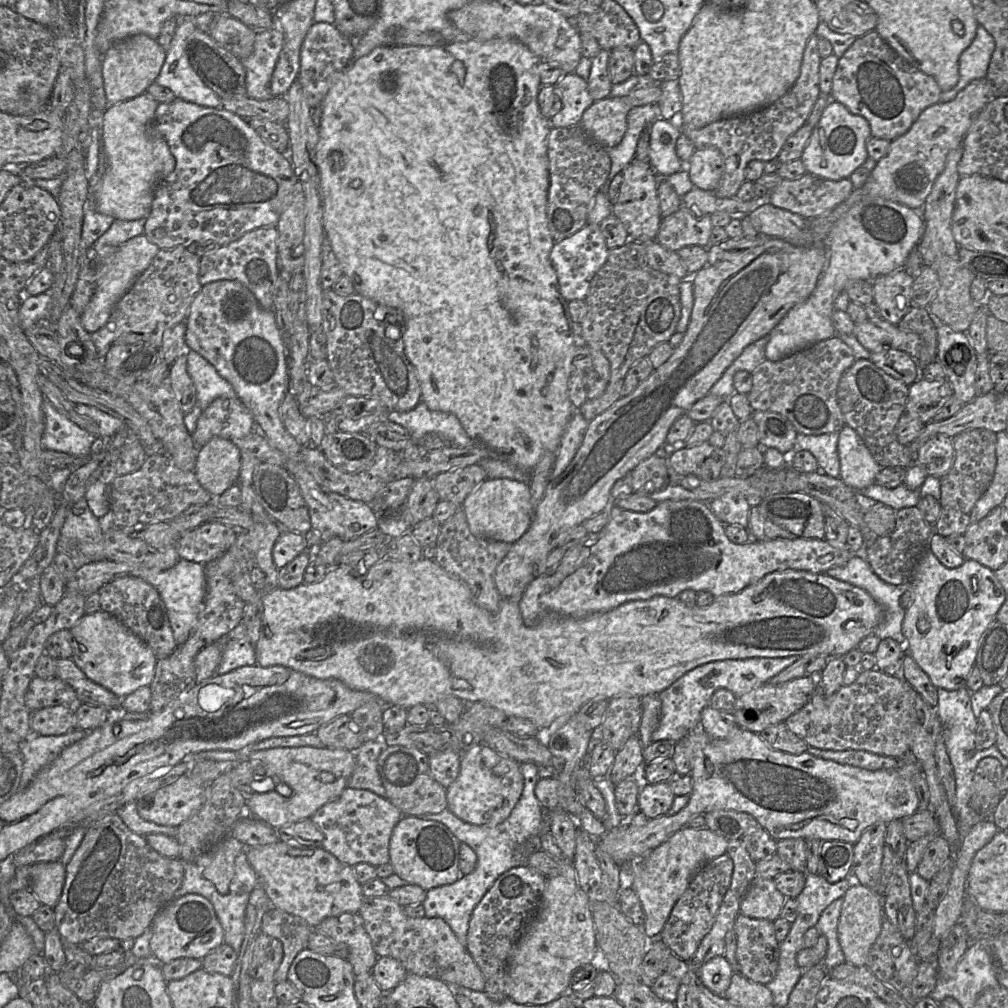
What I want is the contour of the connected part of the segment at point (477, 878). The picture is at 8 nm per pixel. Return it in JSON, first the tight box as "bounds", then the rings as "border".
{"bounds":[422,762,547,947],"border":[[[526,762],[521,763],[520,768],[524,778],[522,795],[509,817],[502,823],[494,826],[473,825],[455,816],[448,808],[440,813],[427,814],[422,817],[444,824],[461,843],[470,846],[477,855],[476,867],[470,874],[461,875],[452,884],[428,890],[422,903],[425,916],[443,919],[450,926],[459,942],[465,947],[469,922],[477,904],[501,874],[511,868],[526,864],[529,856],[524,849],[524,845],[533,837],[540,837],[543,830],[547,830],[545,810],[534,793],[539,780],[539,767],[534,763]]]}

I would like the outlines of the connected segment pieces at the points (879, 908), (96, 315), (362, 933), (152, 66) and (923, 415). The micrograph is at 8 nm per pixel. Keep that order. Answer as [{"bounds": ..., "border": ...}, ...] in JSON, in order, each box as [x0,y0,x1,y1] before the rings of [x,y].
[{"bounds":[838,883,883,966],"border":[[[856,883],[849,887],[843,897],[843,904],[838,921],[838,940],[845,962],[856,966],[866,964],[868,953],[882,929],[883,900],[878,893],[866,886]]]},{"bounds":[81,234,159,333],"border":[[[142,234],[118,247],[110,262],[103,268],[98,279],[97,289],[86,309],[81,313],[81,324],[89,333],[102,328],[109,320],[115,305],[130,290],[136,279],[149,267],[159,252],[159,247]]]},{"bounds":[314,912,378,977],"border":[[[346,912],[336,917],[326,918],[314,930],[334,942],[348,946],[347,960],[352,965],[355,977],[372,973],[378,956],[358,912]]]},{"bounds":[102,34,166,105],"border":[[[136,34],[111,45],[102,59],[102,77],[109,105],[116,105],[140,96],[155,82],[165,61],[166,51],[145,34]]]},{"bounds":[905,378,953,424],"border":[[[919,378],[909,386],[905,412],[928,424],[953,395],[952,386],[947,379],[929,381]]]}]

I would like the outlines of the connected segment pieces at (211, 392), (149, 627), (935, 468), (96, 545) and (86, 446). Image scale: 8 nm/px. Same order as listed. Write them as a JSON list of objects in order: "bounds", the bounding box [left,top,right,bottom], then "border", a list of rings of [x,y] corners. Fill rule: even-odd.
[{"bounds":[187,349,237,410],"border":[[[187,349],[187,371],[196,387],[196,403],[203,410],[217,398],[237,397],[232,385],[218,373],[208,360],[196,351]]]},{"bounds":[85,576,178,659],"border":[[[123,576],[104,585],[87,598],[85,610],[85,614],[105,611],[117,617],[152,648],[158,659],[168,657],[178,646],[162,598],[154,586],[139,577]]]},{"bounds":[917,434,953,476],"border":[[[944,434],[933,436],[918,451],[917,463],[924,467],[928,475],[944,476],[951,469],[953,462],[952,438]]]},{"bounds":[57,498,104,569],"border":[[[82,498],[69,510],[57,546],[71,556],[76,569],[104,559],[104,534],[98,517]]]},{"bounds":[42,399,97,457],"border":[[[44,399],[43,410],[45,417],[45,429],[42,437],[44,449],[67,453],[76,457],[87,457],[91,454],[92,444],[97,439],[92,433],[61,414],[53,404]]]}]

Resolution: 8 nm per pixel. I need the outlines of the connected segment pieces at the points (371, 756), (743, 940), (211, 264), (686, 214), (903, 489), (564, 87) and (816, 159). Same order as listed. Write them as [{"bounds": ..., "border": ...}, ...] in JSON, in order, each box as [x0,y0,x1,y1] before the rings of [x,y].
[{"bounds":[348,739,386,798],"border":[[[382,739],[365,741],[359,748],[356,750],[348,750],[354,753],[355,757],[355,767],[352,775],[348,780],[348,787],[355,789],[366,789],[372,791],[373,793],[386,798],[386,790],[383,786],[379,771],[378,771],[378,758],[382,750],[386,747]]]},{"bounds":[734,913,780,984],"border":[[[740,913],[734,928],[739,973],[753,982],[768,984],[776,976],[780,957],[773,922]]]},{"bounds":[199,226,279,310],"border":[[[276,226],[249,231],[241,238],[200,257],[199,282],[206,285],[218,280],[237,280],[246,286],[265,310],[273,309],[273,286],[279,275],[278,231]]]},{"bounds":[655,206,712,252],"border":[[[681,206],[676,212],[661,219],[655,240],[675,252],[691,245],[708,247],[712,228],[711,215],[696,216]]]},{"bounds":[860,484,920,510],"border":[[[872,484],[860,491],[860,493],[895,510],[917,507],[920,499],[919,490],[911,490],[904,484],[896,488],[885,488],[877,484]]]},{"bounds":[550,72,594,127],"border":[[[572,72],[563,76],[553,86],[561,99],[562,108],[550,119],[552,127],[580,126],[584,111],[594,103],[588,91],[587,80]]]},{"bounds":[800,98,870,181],"border":[[[830,98],[828,106],[823,111],[819,123],[813,129],[812,135],[800,159],[806,171],[814,176],[833,181],[846,179],[867,160],[868,153],[866,144],[870,137],[870,125],[865,118],[851,113],[844,105]]]}]

